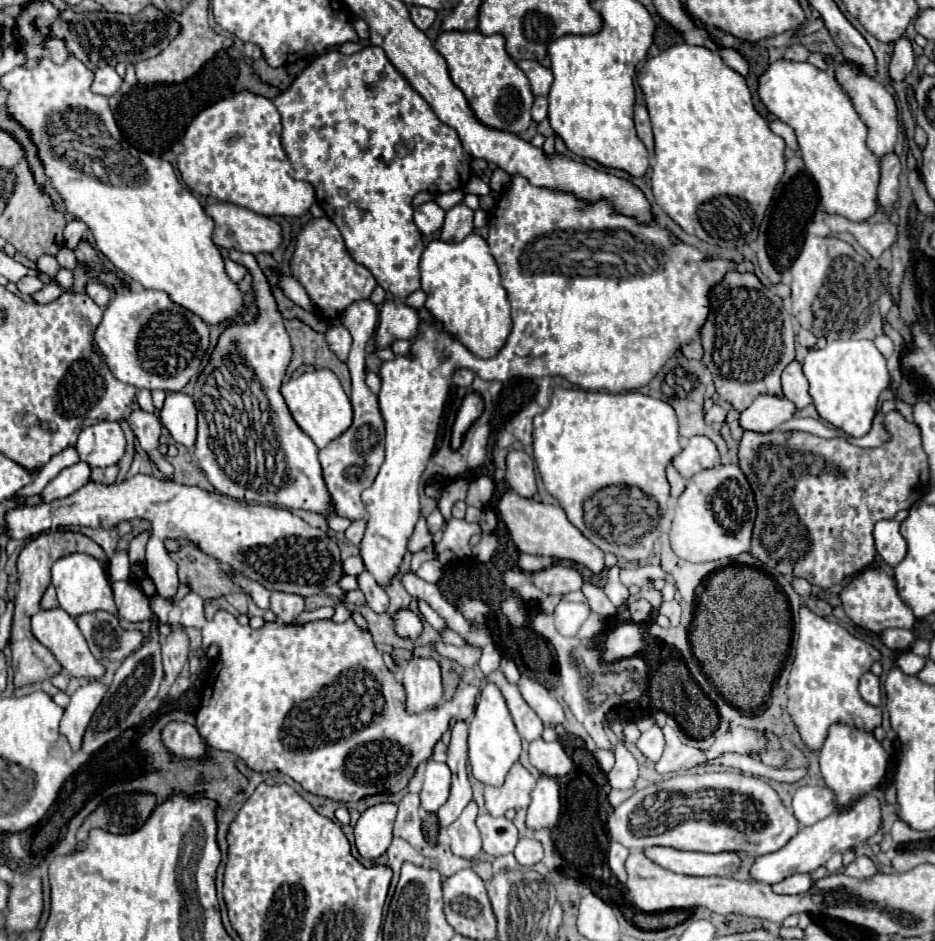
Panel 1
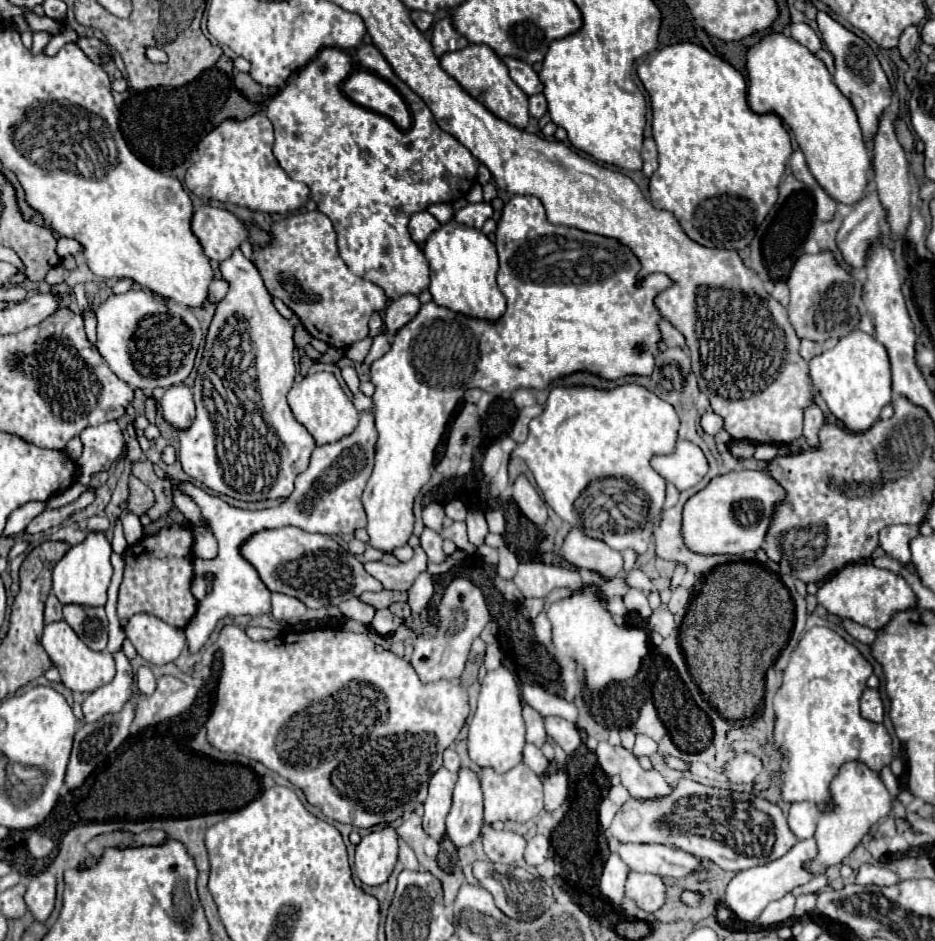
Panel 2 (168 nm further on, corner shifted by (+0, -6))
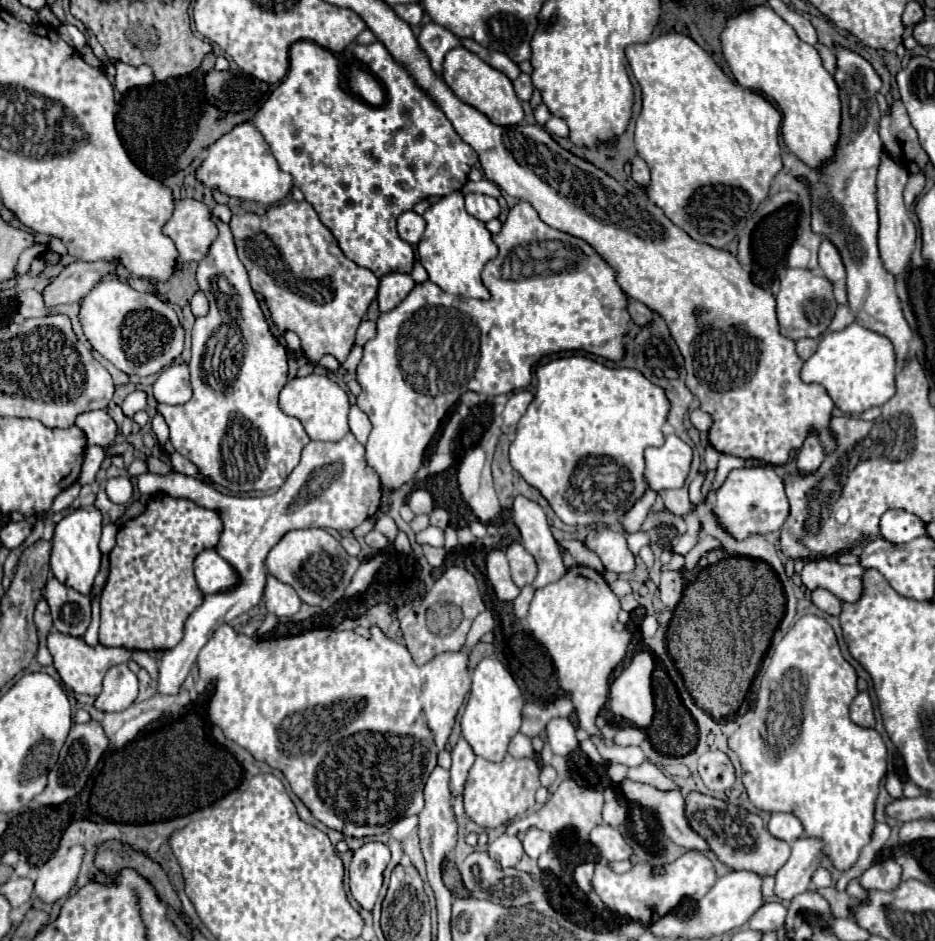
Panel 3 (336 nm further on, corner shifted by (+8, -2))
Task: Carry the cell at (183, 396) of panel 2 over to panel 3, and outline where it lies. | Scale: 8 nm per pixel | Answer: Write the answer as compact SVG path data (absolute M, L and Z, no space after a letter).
M174 363L164 367L154 383L154 397L168 405L186 403L192 397L190 371L186 363Z

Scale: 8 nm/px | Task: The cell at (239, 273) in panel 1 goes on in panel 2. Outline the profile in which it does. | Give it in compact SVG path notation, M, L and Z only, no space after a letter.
M222 277L214 279L212 285L210 285L210 297L208 297L208 301L220 301L228 293L228 287L230 285L228 285L226 279L222 279Z

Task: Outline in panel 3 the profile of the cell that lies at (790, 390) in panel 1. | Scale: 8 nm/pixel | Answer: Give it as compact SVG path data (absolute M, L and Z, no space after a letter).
M810 435L808 441L804 441L804 447L800 449L798 459L796 459L798 473L802 473L802 475L814 473L822 465L824 457L826 455L824 455L824 449L820 449L820 441L816 441L816 437Z

